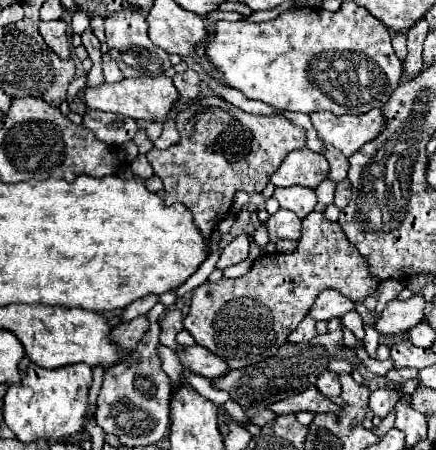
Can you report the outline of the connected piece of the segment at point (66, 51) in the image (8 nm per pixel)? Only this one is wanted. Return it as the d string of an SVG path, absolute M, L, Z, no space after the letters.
M41 21L39 23L39 33L43 35L45 43L61 57L61 59L69 59L71 57L71 41L69 41L69 33L67 33L67 25L65 21Z

